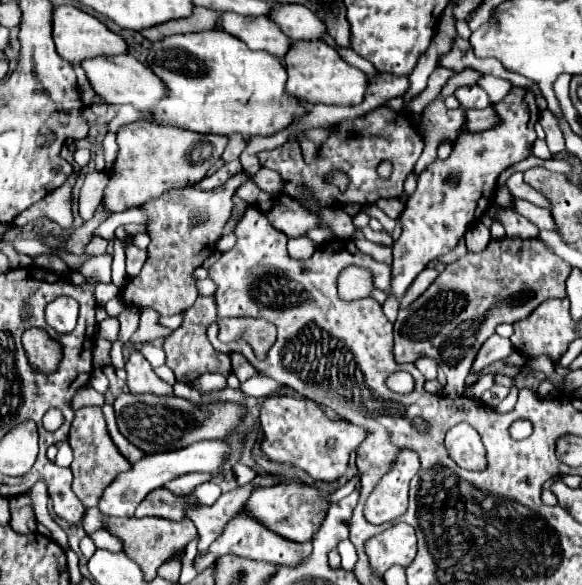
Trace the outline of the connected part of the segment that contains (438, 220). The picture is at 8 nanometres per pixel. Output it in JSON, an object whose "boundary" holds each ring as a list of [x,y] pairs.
{"boundary":[[[515,88],[503,104],[495,104],[495,110],[503,116],[503,124],[483,132],[463,134],[447,160],[435,160],[435,164],[417,178],[417,190],[407,200],[399,218],[403,232],[393,244],[391,298],[399,300],[425,264],[455,248],[469,226],[491,206],[501,172],[531,154],[531,146],[537,139],[535,124],[540,117],[535,95],[525,88]]]}

